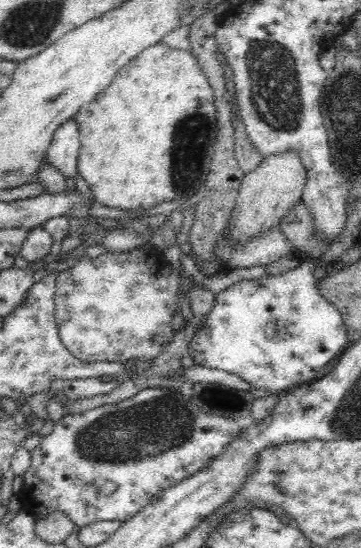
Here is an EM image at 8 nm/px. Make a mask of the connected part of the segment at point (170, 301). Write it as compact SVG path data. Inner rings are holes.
M149 249L148 252L142 250L111 253L106 251L104 254L96 255L95 258L82 257L80 262L76 262L74 266L66 269L57 274L55 280L55 312L54 318L56 325L58 325L58 334L64 346L70 351L72 356L83 360L83 362L122 362L130 364L131 359L148 360L156 359L168 346L168 342L174 336L174 330L171 329L172 316L178 312L178 292L180 292L180 274L174 271L172 265L167 262L162 253L158 250Z

